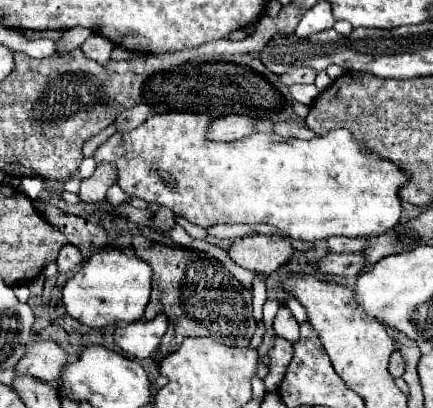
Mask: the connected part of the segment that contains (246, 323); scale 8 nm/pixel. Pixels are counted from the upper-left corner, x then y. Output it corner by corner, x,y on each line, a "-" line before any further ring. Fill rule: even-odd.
138,234
132,238
132,248
136,252
136,256
140,256
142,260
146,260
150,266
152,266
152,298
146,306
146,314
144,318
154,318
156,314
162,312
164,308
164,314
168,316
168,330
160,342
160,356
158,358
164,358
172,352
172,342
180,342
184,340
184,336
204,336
204,334
222,334
222,336
228,336
232,338
236,334
236,320
232,316
226,316
226,312
222,312
222,308
218,304
238,304
238,344
250,344
250,338
256,330
256,322
254,322
254,316
252,316
252,292
246,290
244,286
242,288
232,288
232,286
224,286
220,282
236,282
236,278
224,270
224,266
220,262
214,262
214,260
206,260
202,258
200,252
196,250
190,250
190,248
182,248
182,246
166,246
166,244
160,244
160,242
154,242
154,240
148,240
146,236
-
172,304
182,304
182,312
178,316
172,318

